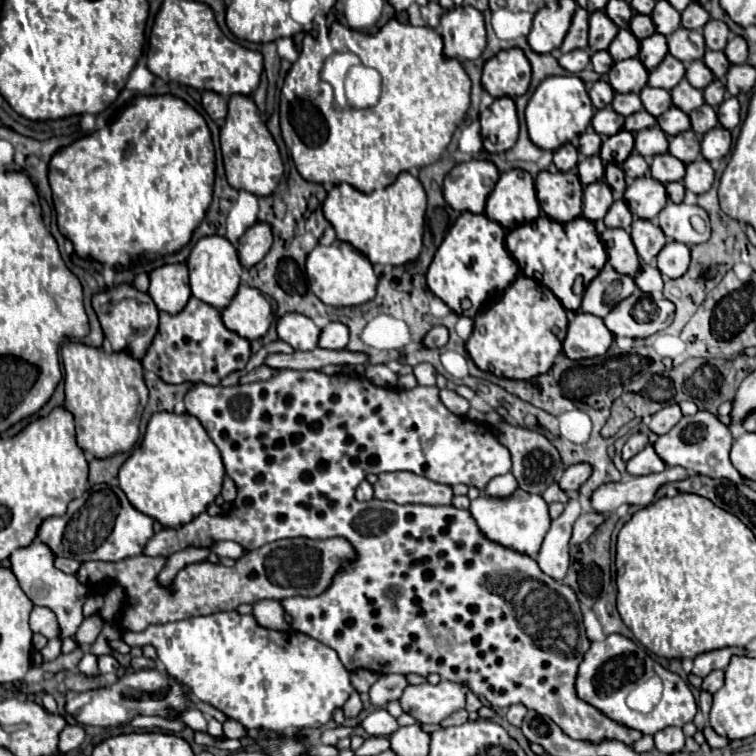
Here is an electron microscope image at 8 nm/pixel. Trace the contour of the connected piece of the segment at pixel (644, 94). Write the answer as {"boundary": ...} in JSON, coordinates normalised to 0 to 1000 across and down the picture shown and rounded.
{"boundary":[[[854,112],[847,120],[847,131],[852,136],[852,144],[865,155],[876,152],[878,147],[884,147],[889,142],[889,131],[886,131],[886,123],[881,118],[868,118],[868,115]]]}

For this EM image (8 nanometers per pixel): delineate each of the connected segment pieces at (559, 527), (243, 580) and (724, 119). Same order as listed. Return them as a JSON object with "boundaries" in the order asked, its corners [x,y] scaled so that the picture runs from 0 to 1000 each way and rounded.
{"boundaries":[[[[757,655],[749,665],[746,679],[730,689],[728,702],[720,710],[717,729],[709,737],[712,750],[735,769],[743,769],[751,755],[751,724],[757,710],[757,694],[767,681],[767,660]]],[[[452,710],[439,713],[373,713],[352,718],[344,726],[325,729],[307,750],[291,745],[254,745],[246,747],[225,779],[209,774],[206,763],[217,750],[217,737],[180,734],[153,745],[119,742],[103,755],[103,766],[111,774],[151,769],[167,779],[167,798],[159,808],[159,829],[164,835],[190,835],[196,827],[241,821],[259,813],[280,813],[291,808],[310,808],[317,798],[336,800],[347,792],[378,792],[378,790],[418,790],[426,787],[437,774],[442,761],[458,747],[471,742],[471,726],[463,716]]],[[[963,128],[950,142],[950,157],[952,165],[960,171],[971,171],[979,163],[979,136],[974,128]]]]}

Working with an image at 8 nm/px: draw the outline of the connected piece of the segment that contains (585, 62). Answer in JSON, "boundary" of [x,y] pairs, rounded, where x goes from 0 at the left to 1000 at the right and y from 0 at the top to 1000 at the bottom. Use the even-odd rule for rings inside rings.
{"boundary":[[[759,65],[741,75],[741,86],[754,97],[767,97],[780,86],[780,70],[772,65]]]}

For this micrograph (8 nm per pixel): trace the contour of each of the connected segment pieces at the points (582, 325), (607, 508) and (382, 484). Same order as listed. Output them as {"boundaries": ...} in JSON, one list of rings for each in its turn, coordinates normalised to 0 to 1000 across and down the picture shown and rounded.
{"boundaries":[[[[765,411],[751,427],[751,443],[746,448],[746,467],[754,475],[780,475],[799,470],[810,456],[810,440],[802,435],[799,425],[788,417],[775,417]]],[[[881,618],[876,626],[836,631],[820,639],[804,639],[802,644],[794,644],[783,655],[783,671],[791,679],[812,679],[825,665],[854,671],[862,665],[868,649],[876,642],[886,636],[902,636],[907,631],[910,631],[910,623],[905,618],[889,618],[889,620]]],[[[542,623],[503,626],[495,639],[497,660],[516,660],[521,665],[558,665],[558,668],[595,668],[598,647],[574,639]]]]}

